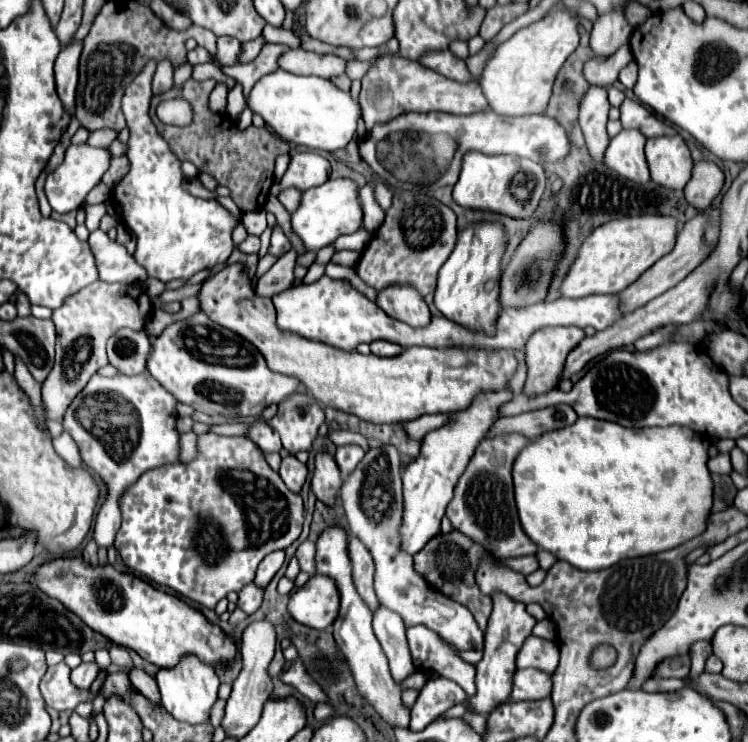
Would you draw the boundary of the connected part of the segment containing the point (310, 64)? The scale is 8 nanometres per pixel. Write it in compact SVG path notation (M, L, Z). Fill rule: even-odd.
M288 49L278 57L278 67L296 75L318 75L330 79L344 73L344 59L336 55L318 55L304 49Z

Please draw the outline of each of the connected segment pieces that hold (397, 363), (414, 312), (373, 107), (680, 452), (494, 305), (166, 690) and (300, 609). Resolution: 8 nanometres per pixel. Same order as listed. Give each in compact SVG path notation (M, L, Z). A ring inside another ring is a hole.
M240 263L228 265L216 275L210 275L202 289L198 291L198 305L200 309L218 323L220 327L226 327L228 331L236 331L236 335L242 335L242 339L248 339L258 347L258 351L264 355L268 369L296 377L304 387L308 387L308 393L312 393L322 405L350 413L360 417L368 423L400 423L410 421L426 413L452 413L466 409L472 399L480 391L496 391L508 385L516 371L516 359L512 351L486 351L486 349L460 349L460 347L448 347L448 349L432 349L432 347L410 347L404 349L396 357L378 357L378 355L362 355L358 351L340 351L336 347L328 347L326 343L312 343L308 339L300 339L300 335L288 335L288 331L280 331L276 327L276 309L272 305L272 299L258 297L252 289L252 281L248 275L240 273Z
M384 287L376 295L376 303L384 313L412 327L426 327L430 323L428 305L414 287Z
M382 53L372 61L368 73L362 77L360 107L366 121L366 129L372 129L376 123L390 121L400 113L408 113L408 111L418 111L418 113L444 111L454 115L468 115L468 113L484 111L488 103L482 95L478 81L458 83L452 79L446 79L444 75L438 75L436 71L420 65L418 61L408 61L400 55Z
M580 417L574 425L556 429L552 433L540 435L536 441L532 441L528 447L522 449L514 463L514 493L516 493L516 507L520 523L526 531L526 535L544 551L554 553L558 559L572 563L572 567L582 571L598 571L604 567L610 567L612 563L620 559L632 559L632 557L644 557L652 553L660 553L672 547L678 547L680 543L686 543L694 539L696 535L702 535L710 509L712 509L712 497L714 497L714 481L708 471L708 441L692 431L690 427L648 427L648 429L628 429L620 427L610 421L594 419L594 417Z
M476 223L468 225L464 231L458 233L458 243L448 261L442 265L434 291L434 305L446 319L464 325L466 329L480 331L484 335L494 335L494 325L500 313L498 283L506 243L506 231L498 223Z
M188 655L180 659L176 667L160 669L156 675L156 683L162 695L162 705L178 721L196 725L196 723L204 723L210 719L210 709L214 701L218 699L218 687L220 687L218 675L210 663L202 663L200 659L196 659L196 655Z
M314 575L306 581L306 585L302 585L300 589L296 589L290 595L290 603L288 603L288 611L290 615L312 629L326 629L334 623L336 615L340 609L340 593L336 591L336 583L332 583L332 579L328 579L326 575Z

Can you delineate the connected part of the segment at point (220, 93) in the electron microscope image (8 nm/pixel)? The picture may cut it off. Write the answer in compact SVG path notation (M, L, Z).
M218 83L214 87L214 91L210 93L210 111L212 113L224 113L224 109L226 109L226 97L228 97L228 89L222 83Z

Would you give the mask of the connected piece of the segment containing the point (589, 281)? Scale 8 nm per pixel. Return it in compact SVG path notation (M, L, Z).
M636 215L628 219L616 219L612 223L604 223L592 231L582 243L574 265L570 267L564 283L564 297L588 297L588 295L612 295L626 289L634 283L660 255L668 255L672 251L672 243L676 243L678 219L664 215Z

